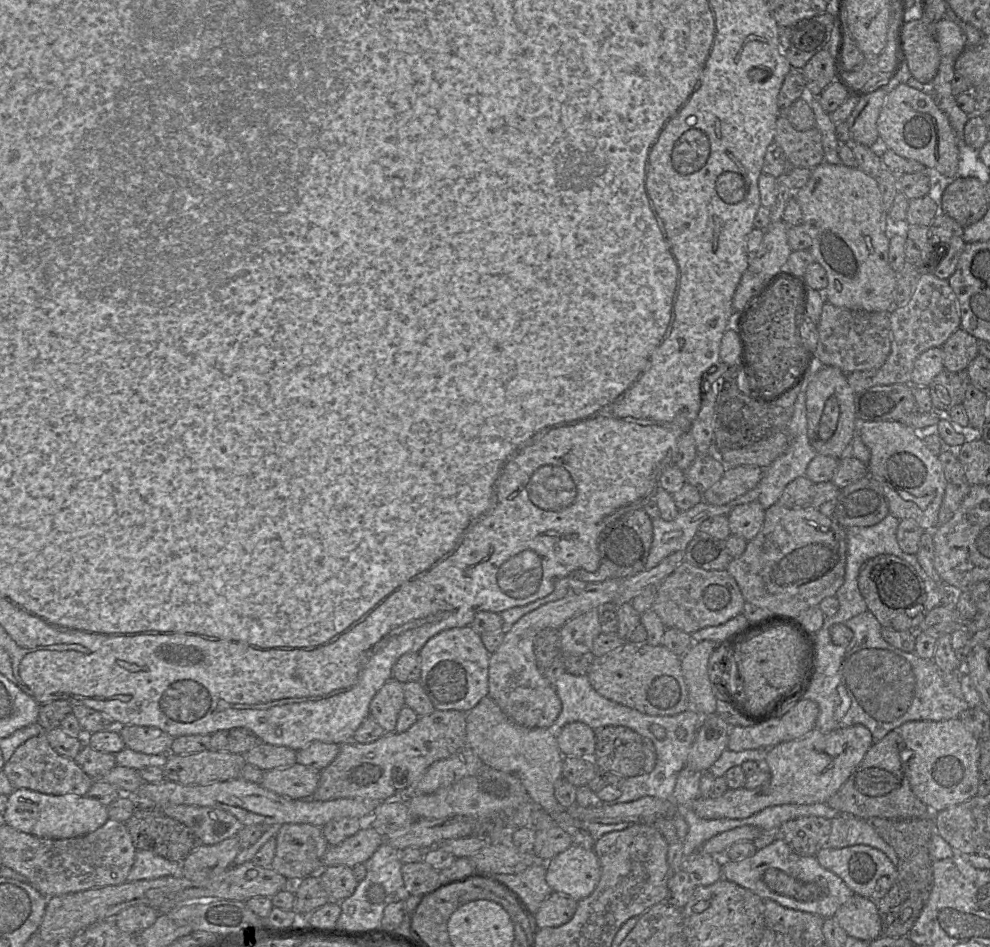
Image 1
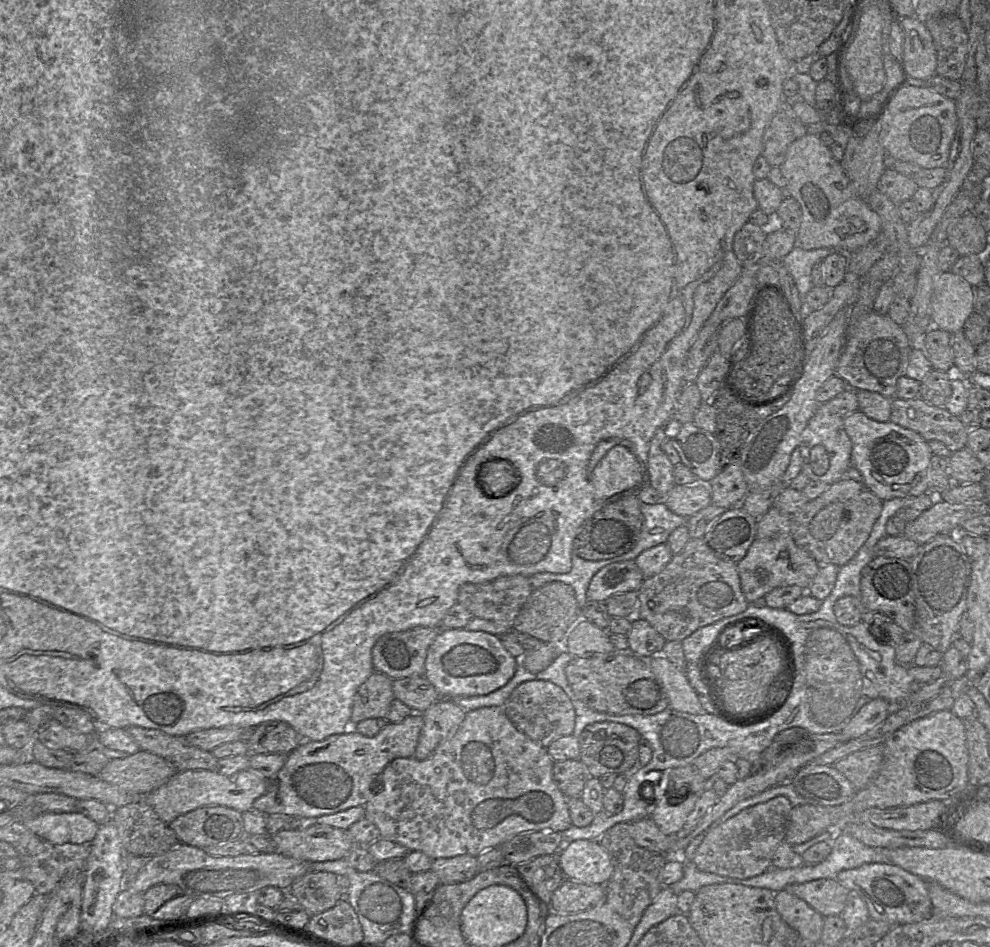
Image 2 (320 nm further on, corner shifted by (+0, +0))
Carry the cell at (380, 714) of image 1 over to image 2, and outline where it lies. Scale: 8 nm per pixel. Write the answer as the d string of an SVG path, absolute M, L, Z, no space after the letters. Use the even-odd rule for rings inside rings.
M373 671L360 685L353 700L351 728L365 719L387 717L394 700L392 682L385 674Z

